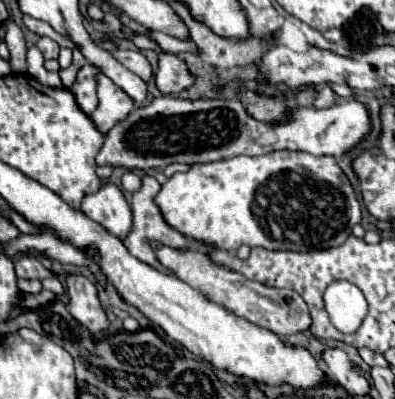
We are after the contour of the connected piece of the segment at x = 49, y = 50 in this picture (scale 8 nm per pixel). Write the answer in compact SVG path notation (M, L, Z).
M45 36L39 38L37 48L43 52L45 58L57 58L59 56L59 44L55 40L51 40L51 38L45 38Z

